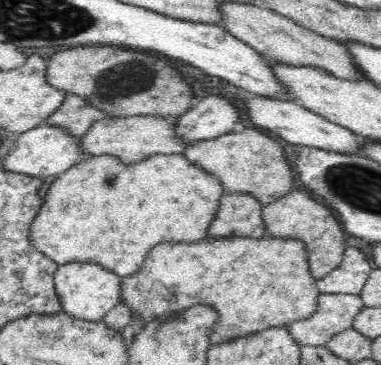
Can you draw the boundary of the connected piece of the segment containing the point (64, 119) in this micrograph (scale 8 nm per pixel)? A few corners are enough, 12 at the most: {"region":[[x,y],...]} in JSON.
{"region":[[68,92],[45,124],[79,139],[108,117]]}

